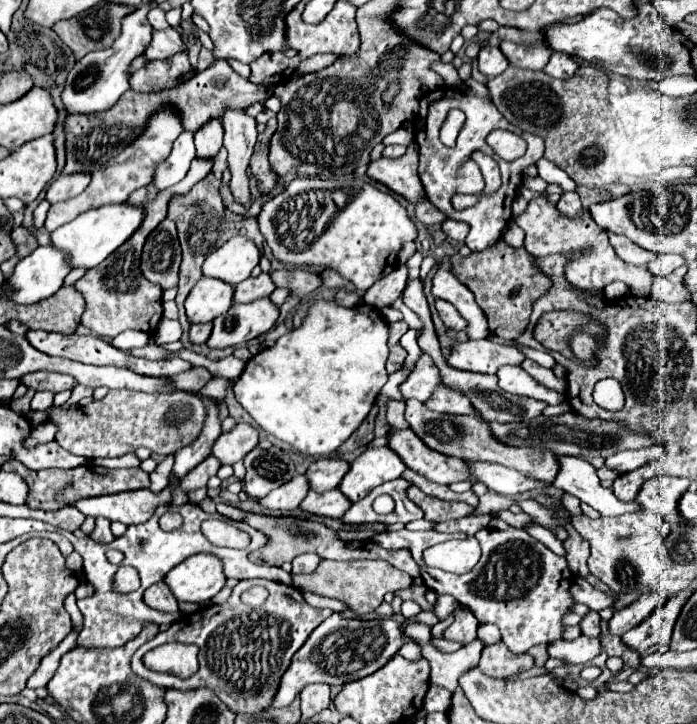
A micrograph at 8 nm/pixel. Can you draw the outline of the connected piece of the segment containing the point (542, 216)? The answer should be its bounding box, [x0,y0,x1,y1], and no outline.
[514,195,654,296]

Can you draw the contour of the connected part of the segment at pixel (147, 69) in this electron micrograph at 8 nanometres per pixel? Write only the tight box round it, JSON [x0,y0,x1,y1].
[130,50,192,92]

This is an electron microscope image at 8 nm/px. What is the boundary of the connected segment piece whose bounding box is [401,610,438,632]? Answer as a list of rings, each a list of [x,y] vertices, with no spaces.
[[[422,610],[420,614],[416,614],[416,616],[412,616],[412,618],[407,618],[404,623],[401,625],[401,631],[404,632],[405,627],[410,624],[410,622],[424,622],[428,626],[432,627],[438,622],[438,618],[434,616],[434,612],[426,612],[426,610]]]

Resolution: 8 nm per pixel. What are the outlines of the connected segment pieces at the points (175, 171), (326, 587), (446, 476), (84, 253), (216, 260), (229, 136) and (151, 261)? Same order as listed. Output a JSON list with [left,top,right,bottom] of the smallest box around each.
[[154,132,196,190],[292,560,412,616],[386,426,472,484],[50,204,142,270],[202,236,260,286],[224,110,256,206],[140,218,180,288]]

